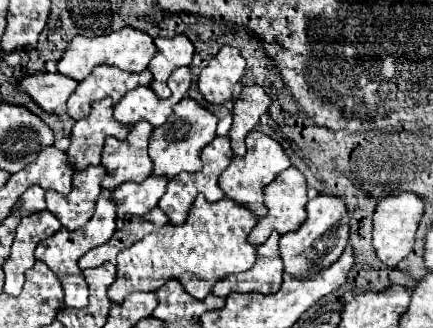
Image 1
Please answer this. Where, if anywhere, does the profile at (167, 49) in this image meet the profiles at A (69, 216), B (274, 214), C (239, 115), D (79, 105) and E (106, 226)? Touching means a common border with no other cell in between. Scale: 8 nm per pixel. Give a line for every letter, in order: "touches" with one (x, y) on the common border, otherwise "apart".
A: apart
B: apart
C: apart
D: touches (151, 76)
E: apart

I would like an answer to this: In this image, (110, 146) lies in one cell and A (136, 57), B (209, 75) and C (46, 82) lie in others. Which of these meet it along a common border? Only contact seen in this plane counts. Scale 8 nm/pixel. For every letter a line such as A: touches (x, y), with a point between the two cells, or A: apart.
A: apart
B: apart
C: apart

